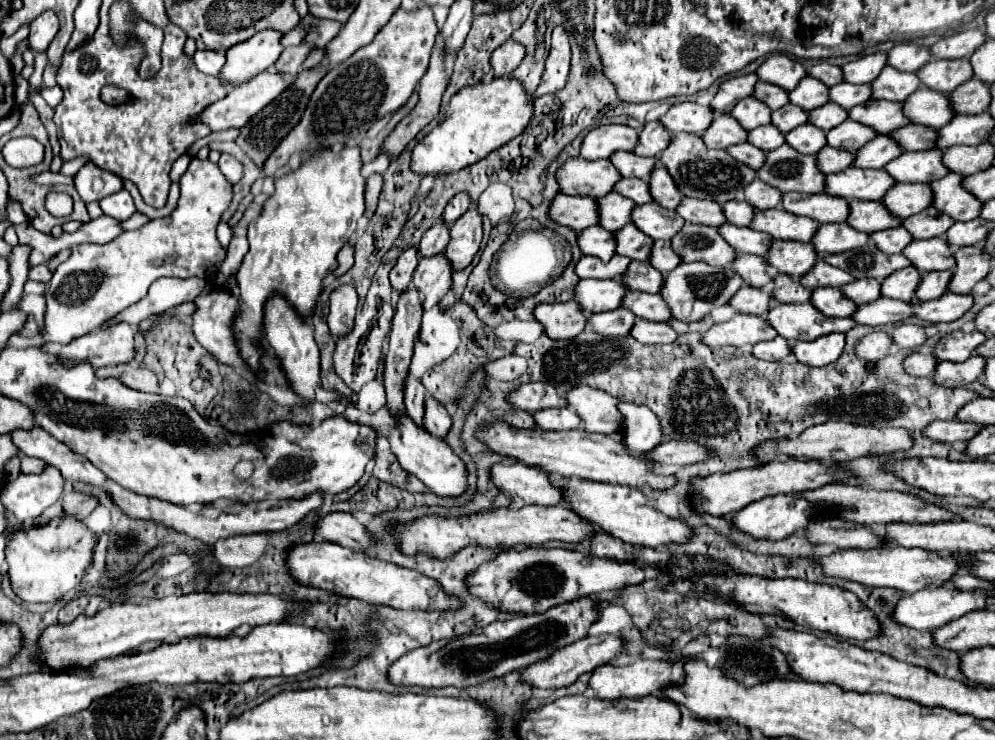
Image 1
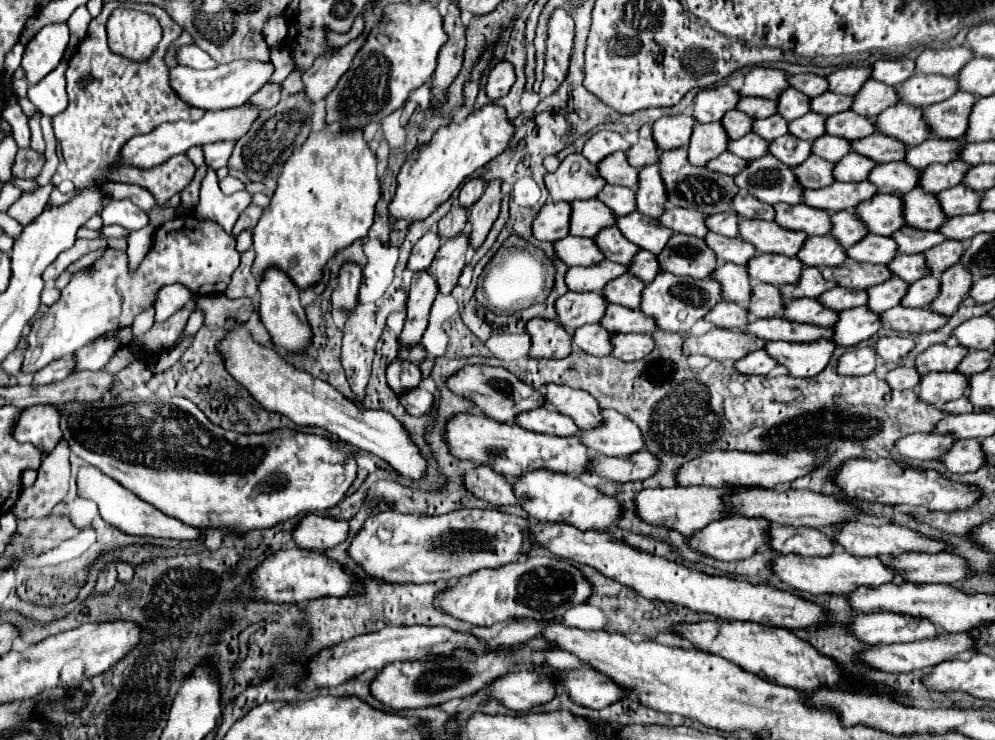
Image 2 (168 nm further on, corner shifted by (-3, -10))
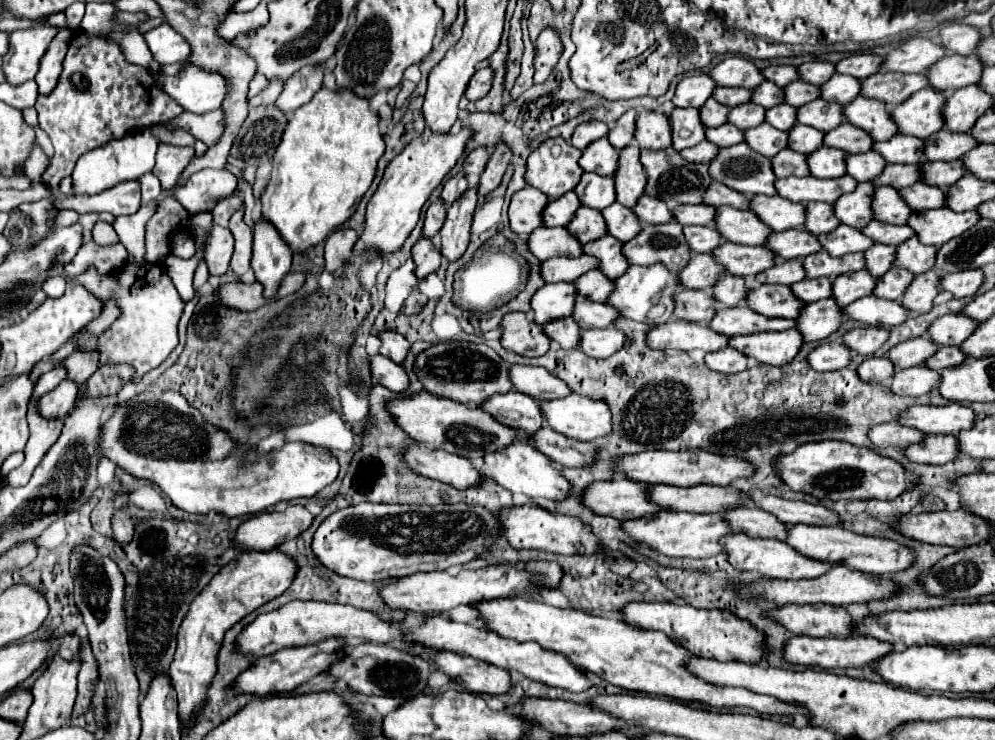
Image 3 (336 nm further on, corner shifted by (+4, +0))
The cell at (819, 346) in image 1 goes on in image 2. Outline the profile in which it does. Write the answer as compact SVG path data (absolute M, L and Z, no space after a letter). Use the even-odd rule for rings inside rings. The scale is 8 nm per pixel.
M825 338L807 342L807 344L781 342L781 340L765 344L765 352L771 354L775 362L785 366L791 376L799 376L799 378L809 378L819 374L819 370L823 370L829 364L833 350L835 350L835 344Z

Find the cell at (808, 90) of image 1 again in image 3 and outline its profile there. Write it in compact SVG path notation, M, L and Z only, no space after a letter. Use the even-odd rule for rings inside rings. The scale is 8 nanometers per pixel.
M766 80L764 84L760 84L760 88L754 90L752 102L760 104L764 108L774 108L778 104L784 104L784 92L782 92L780 86L776 86L774 82Z

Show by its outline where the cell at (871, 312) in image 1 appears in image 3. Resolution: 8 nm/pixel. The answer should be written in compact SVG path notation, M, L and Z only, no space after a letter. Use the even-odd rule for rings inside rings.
M826 298L806 304L804 312L798 316L798 330L806 342L814 342L834 334L846 318L842 306L834 298Z

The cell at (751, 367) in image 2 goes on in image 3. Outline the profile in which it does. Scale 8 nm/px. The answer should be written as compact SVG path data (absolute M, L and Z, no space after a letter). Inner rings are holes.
M722 348L718 352L706 354L706 364L708 368L716 370L716 372L724 372L724 374L732 374L732 372L742 372L746 370L746 360L748 356L744 356L742 352L738 352L736 348Z

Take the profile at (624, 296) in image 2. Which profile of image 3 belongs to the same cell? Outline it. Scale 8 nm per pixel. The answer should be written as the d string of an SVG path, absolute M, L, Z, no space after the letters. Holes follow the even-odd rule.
M602 270L586 272L574 284L576 284L578 296L584 296L594 302L606 302L608 296L614 292L614 280L608 278Z

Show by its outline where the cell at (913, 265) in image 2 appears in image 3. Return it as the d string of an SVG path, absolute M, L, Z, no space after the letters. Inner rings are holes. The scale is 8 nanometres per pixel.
M874 244L872 248L868 248L868 252L864 252L864 256L868 260L868 270L872 272L872 276L880 278L894 266L896 248L886 244Z

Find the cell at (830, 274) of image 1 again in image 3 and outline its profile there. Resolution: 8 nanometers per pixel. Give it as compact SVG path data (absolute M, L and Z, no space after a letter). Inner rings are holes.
M778 260L774 268L770 268L768 272L762 272L756 276L756 280L760 284L784 284L784 286L792 286L800 280L806 278L806 270L802 266L802 260Z

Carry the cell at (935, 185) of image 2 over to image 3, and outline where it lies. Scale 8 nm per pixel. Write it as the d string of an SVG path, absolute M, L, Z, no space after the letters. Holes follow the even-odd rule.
M888 164L882 172L882 176L878 176L874 180L876 186L894 186L894 188L906 188L912 186L916 182L920 182L924 176L924 172L920 170L920 164Z

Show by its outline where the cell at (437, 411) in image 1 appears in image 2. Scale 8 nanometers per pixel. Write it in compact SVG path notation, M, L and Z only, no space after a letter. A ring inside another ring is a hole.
M425 388L411 390L411 394L397 394L397 398L411 416L423 416L433 406L433 394Z

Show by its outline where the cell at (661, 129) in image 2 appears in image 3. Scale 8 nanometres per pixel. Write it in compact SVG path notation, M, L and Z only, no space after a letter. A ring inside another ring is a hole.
M640 112L636 120L636 136L640 148L660 150L672 144L672 124L666 114L660 112Z

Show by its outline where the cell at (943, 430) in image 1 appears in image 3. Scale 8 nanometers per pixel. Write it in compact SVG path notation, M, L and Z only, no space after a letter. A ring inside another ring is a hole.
M888 422L888 424L876 426L876 428L872 428L872 432L868 432L868 436L872 438L872 442L878 448L896 446L900 450L908 448L910 444L918 444L920 440L924 440L924 432L920 432L916 428L900 426L898 422Z

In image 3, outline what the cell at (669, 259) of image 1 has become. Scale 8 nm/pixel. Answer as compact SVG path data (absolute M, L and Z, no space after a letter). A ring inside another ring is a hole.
M608 234L592 244L584 244L584 254L596 256L600 260L600 270L604 270L606 276L616 280L618 276L622 276L630 268L630 262L624 256L622 246L624 244L620 240L616 240L614 236Z

